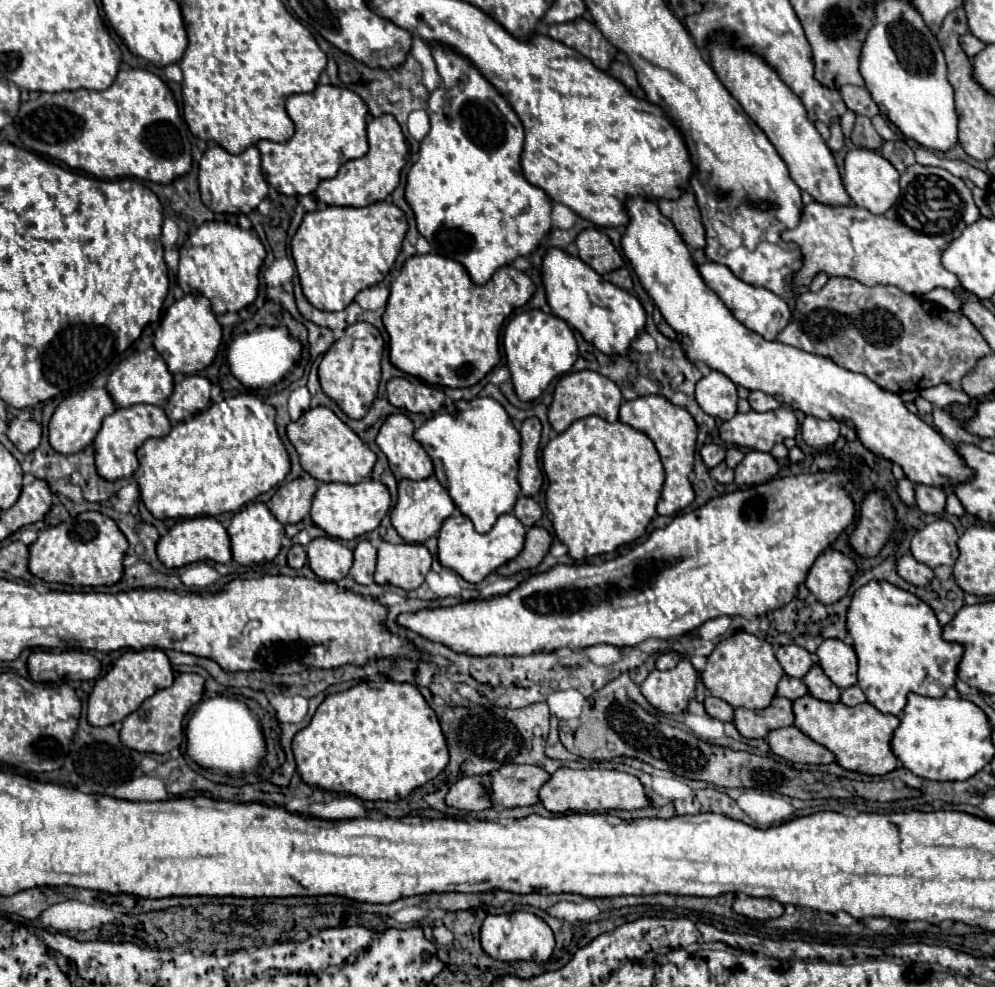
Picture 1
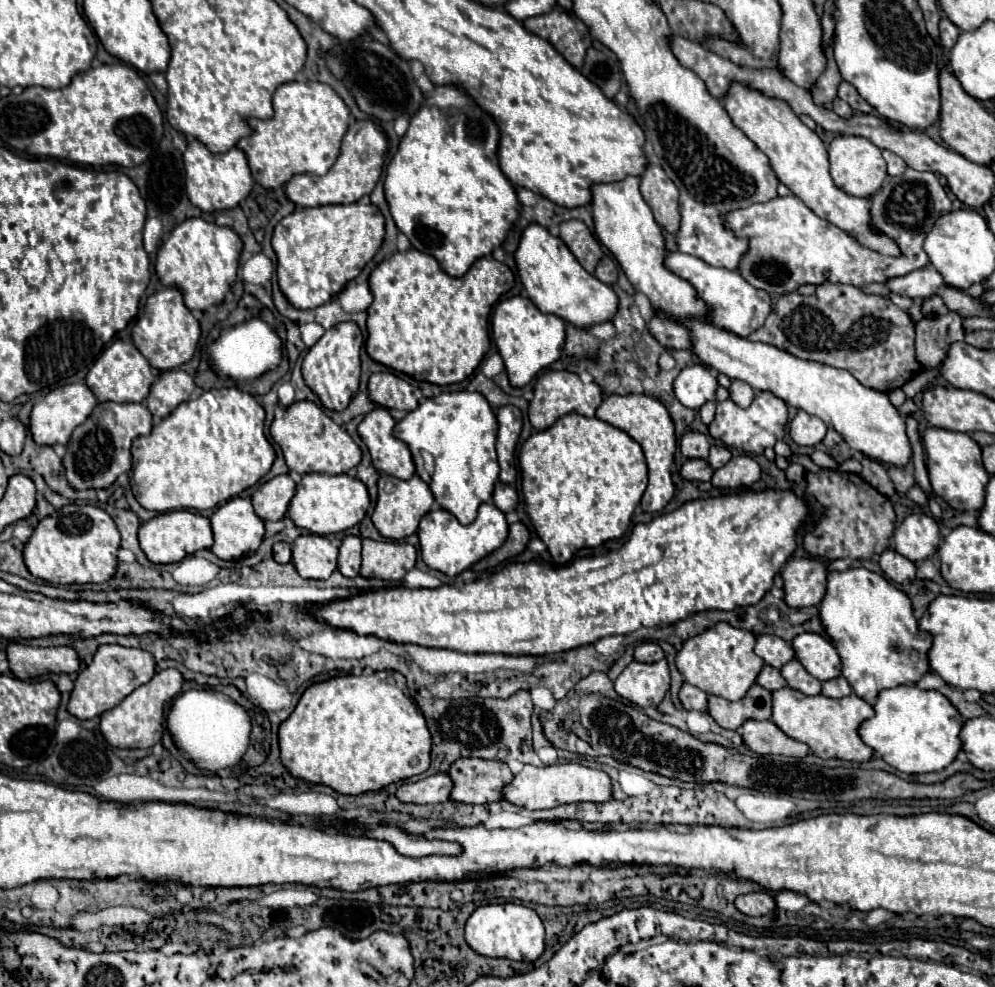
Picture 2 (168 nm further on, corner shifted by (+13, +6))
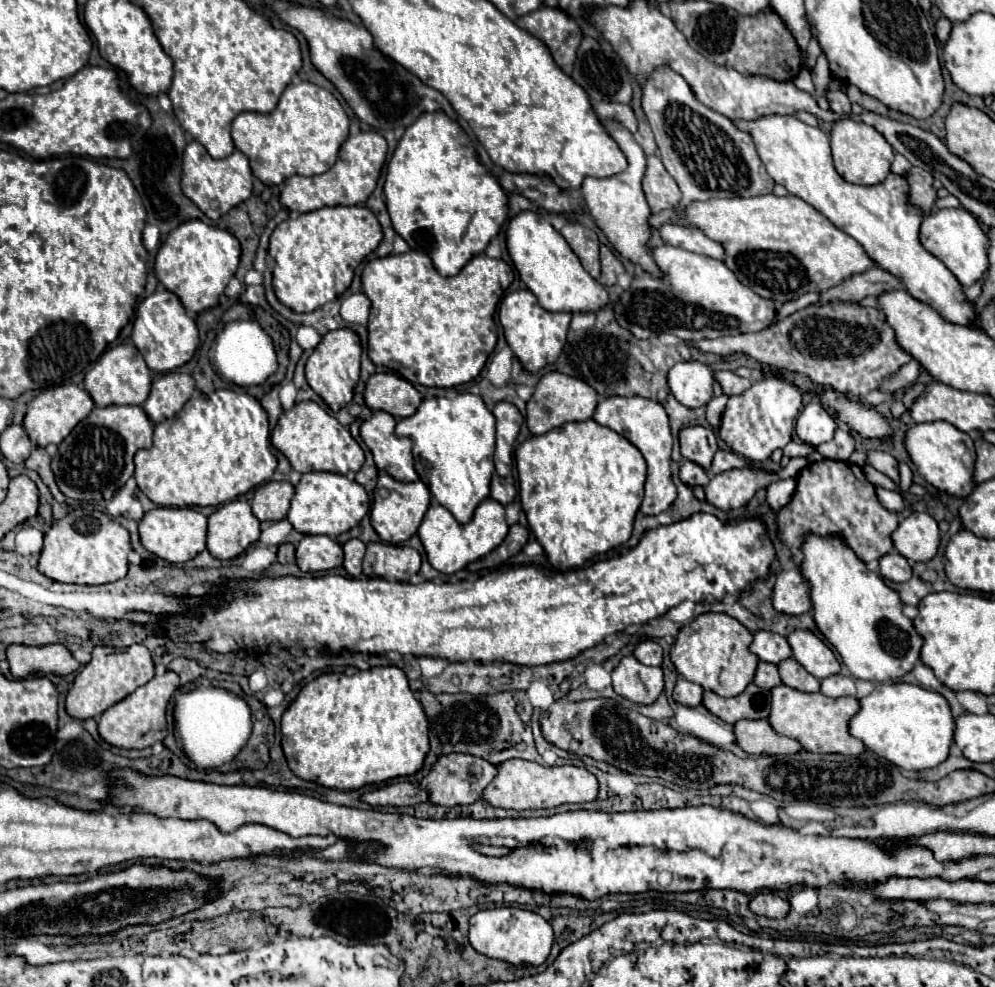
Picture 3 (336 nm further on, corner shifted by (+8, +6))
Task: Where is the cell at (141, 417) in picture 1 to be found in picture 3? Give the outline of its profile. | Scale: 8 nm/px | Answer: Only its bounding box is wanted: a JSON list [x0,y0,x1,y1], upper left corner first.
[51,406,153,500]

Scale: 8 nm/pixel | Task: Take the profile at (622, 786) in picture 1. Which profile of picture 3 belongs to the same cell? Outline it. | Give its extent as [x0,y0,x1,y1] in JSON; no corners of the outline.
[483,760,597,810]

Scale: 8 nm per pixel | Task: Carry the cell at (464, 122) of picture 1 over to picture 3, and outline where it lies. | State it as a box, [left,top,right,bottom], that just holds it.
[383,112,507,276]

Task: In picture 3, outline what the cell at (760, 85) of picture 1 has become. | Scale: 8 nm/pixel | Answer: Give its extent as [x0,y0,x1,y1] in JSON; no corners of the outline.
[735,116,979,328]

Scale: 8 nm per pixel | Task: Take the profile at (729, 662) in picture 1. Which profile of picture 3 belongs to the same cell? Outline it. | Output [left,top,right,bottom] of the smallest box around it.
[669,612,759,698]

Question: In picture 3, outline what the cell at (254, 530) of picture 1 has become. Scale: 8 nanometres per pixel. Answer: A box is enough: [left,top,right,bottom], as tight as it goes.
[207,500,259,560]

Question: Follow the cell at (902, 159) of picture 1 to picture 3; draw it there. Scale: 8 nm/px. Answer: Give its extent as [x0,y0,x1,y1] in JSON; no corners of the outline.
[891,154,911,174]

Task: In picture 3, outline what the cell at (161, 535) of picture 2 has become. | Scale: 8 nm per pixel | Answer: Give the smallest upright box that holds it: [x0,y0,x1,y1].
[139,506,207,564]

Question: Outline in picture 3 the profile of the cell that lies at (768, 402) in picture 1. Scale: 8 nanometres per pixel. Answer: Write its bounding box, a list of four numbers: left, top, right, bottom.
[713,370,751,396]

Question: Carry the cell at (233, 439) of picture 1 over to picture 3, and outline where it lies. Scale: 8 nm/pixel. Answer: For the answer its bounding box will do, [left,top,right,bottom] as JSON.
[135,389,277,506]

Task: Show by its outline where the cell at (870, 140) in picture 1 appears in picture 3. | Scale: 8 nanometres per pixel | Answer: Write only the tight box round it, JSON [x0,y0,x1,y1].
[825,90,851,114]

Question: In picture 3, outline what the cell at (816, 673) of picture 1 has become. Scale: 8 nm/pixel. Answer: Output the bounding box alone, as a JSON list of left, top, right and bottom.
[779,658,819,692]

